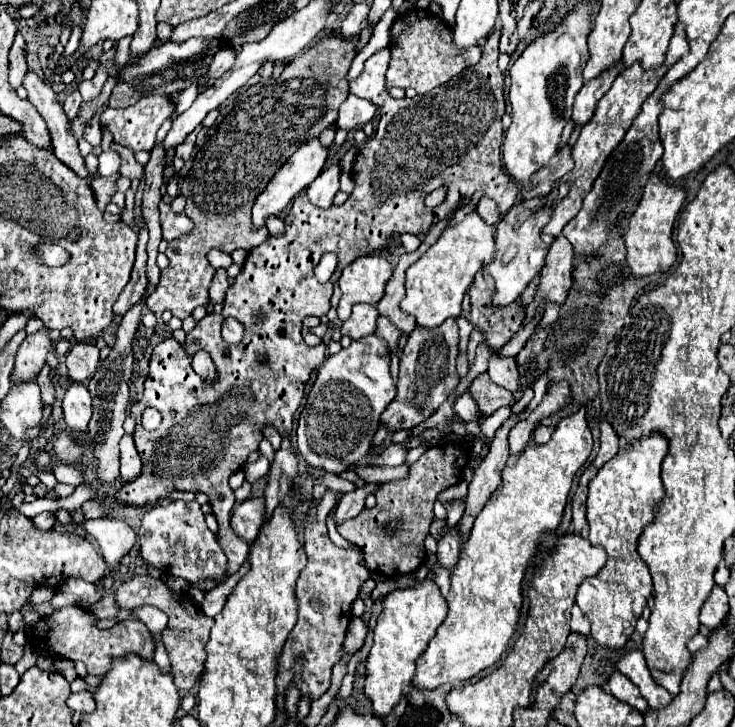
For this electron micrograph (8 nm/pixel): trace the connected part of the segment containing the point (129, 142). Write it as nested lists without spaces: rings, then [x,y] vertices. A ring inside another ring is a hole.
[[[148,95],[138,99],[134,105],[126,109],[106,109],[100,117],[100,121],[114,133],[114,141],[122,143],[124,147],[130,147],[132,151],[152,151],[156,143],[156,133],[160,125],[174,113],[174,101],[168,95]]]

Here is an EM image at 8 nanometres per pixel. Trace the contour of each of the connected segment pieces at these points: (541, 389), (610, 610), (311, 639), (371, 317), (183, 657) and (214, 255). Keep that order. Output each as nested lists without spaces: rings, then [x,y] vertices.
[[[545,373],[543,375],[541,375],[533,384],[532,389],[534,391],[534,397],[533,399],[530,401],[530,405],[528,405],[528,409],[526,409],[526,411],[524,411],[524,413],[522,413],[522,415],[520,415],[520,417],[522,417],[522,419],[524,419],[524,417],[526,417],[526,415],[528,415],[528,413],[530,413],[530,411],[532,411],[532,409],[534,409],[534,407],[536,407],[536,405],[539,405],[540,401],[542,401],[546,391],[547,391],[547,386],[549,383],[550,379],[548,377],[548,374]]]
[[[660,433],[644,435],[622,447],[588,483],[588,541],[606,549],[606,565],[600,575],[586,579],[578,587],[576,603],[590,619],[590,635],[602,647],[620,649],[636,629],[636,621],[652,593],[652,577],[636,551],[642,529],[654,519],[654,505],[664,497],[660,465],[668,453],[668,439]]]
[[[326,491],[324,495],[322,495],[322,499],[320,499],[320,503],[316,505],[316,517],[314,519],[308,519],[306,517],[306,521],[304,521],[304,549],[306,549],[306,555],[308,555],[308,565],[302,569],[302,573],[300,573],[300,577],[298,577],[298,581],[296,581],[296,601],[298,601],[298,621],[296,621],[296,625],[294,625],[294,629],[290,631],[290,635],[288,635],[288,639],[286,639],[286,643],[284,643],[284,647],[282,647],[282,651],[280,651],[280,657],[276,659],[276,709],[278,711],[284,711],[284,709],[280,709],[280,705],[284,705],[284,689],[288,689],[288,685],[292,685],[292,681],[296,681],[296,685],[300,685],[300,693],[304,693],[304,697],[310,697],[310,699],[318,699],[320,695],[324,695],[326,691],[328,691],[328,687],[330,687],[330,673],[332,673],[332,665],[336,663],[336,661],[340,661],[340,657],[342,657],[342,645],[344,645],[344,635],[346,635],[346,629],[348,629],[348,625],[351,620],[351,606],[358,597],[360,597],[360,585],[366,581],[366,579],[370,579],[370,571],[364,567],[364,563],[362,563],[362,551],[358,551],[358,549],[340,549],[340,547],[336,547],[332,541],[330,541],[330,537],[328,537],[328,531],[326,531],[326,517],[328,517],[328,513],[334,509],[334,505],[338,503],[338,495],[334,493],[334,491]]]
[[[358,303],[358,305],[352,307],[350,319],[342,323],[340,331],[342,331],[342,335],[348,335],[352,339],[360,339],[360,337],[374,333],[376,319],[378,319],[378,311],[376,311],[374,305]]]
[[[136,575],[136,577],[126,579],[118,587],[114,599],[116,599],[118,609],[132,609],[132,607],[140,607],[140,605],[154,605],[154,607],[158,607],[160,611],[164,611],[168,615],[168,624],[166,631],[162,633],[162,641],[164,641],[164,647],[166,647],[170,663],[172,663],[174,683],[176,683],[176,687],[180,691],[192,689],[196,679],[204,671],[204,659],[206,659],[204,645],[208,641],[210,627],[214,625],[214,619],[206,617],[204,611],[200,609],[200,605],[196,607],[186,591],[176,591],[174,593],[162,579],[154,579],[150,575]]]
[[[212,249],[212,251],[208,253],[208,261],[210,261],[210,265],[212,265],[214,269],[220,269],[220,267],[228,267],[228,265],[232,265],[230,255],[226,255],[226,253],[218,251],[218,249]]]

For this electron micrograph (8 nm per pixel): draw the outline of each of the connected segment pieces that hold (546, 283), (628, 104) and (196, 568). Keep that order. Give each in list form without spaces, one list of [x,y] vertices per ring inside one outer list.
[[[556,237],[550,245],[550,251],[546,255],[546,265],[542,269],[538,293],[532,305],[526,307],[526,321],[534,317],[536,305],[546,299],[546,303],[564,303],[568,297],[568,291],[572,287],[572,269],[574,269],[574,257],[572,257],[572,245],[564,241],[564,237]]]
[[[676,23],[676,29],[674,29],[674,35],[672,35],[670,47],[668,47],[668,51],[666,51],[666,61],[664,61],[664,65],[660,65],[660,67],[656,67],[656,69],[642,69],[642,65],[630,65],[630,67],[626,67],[626,69],[614,79],[610,91],[598,101],[598,107],[596,107],[592,119],[582,127],[580,137],[578,137],[578,141],[576,141],[574,147],[572,147],[572,159],[576,161],[576,167],[574,167],[570,173],[566,173],[564,179],[562,179],[562,181],[572,181],[572,187],[570,187],[570,191],[568,191],[568,195],[566,195],[564,199],[556,199],[556,201],[560,201],[560,203],[556,205],[550,223],[544,227],[544,233],[556,237],[556,235],[562,233],[564,225],[566,225],[572,217],[576,217],[576,213],[580,211],[580,205],[582,205],[584,197],[590,193],[592,183],[594,183],[596,177],[600,175],[600,171],[602,171],[608,155],[616,149],[616,145],[620,145],[620,141],[624,139],[624,133],[632,127],[634,119],[638,117],[642,103],[656,91],[656,85],[662,81],[662,77],[666,75],[666,71],[668,71],[676,61],[680,61],[680,57],[682,57],[686,51],[688,51],[688,41],[686,41],[686,37],[684,37],[684,25]]]
[[[174,501],[168,505],[154,505],[144,517],[138,529],[140,553],[152,567],[170,573],[172,577],[182,577],[188,583],[198,583],[202,579],[214,577],[224,579],[226,557],[216,541],[216,535],[206,527],[204,513],[196,501]]]

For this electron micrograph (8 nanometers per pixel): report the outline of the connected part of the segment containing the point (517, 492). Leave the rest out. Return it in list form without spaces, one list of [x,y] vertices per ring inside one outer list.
[[[584,407],[570,417],[564,417],[558,427],[554,429],[552,437],[544,445],[530,445],[520,455],[516,465],[502,469],[502,485],[498,487],[496,495],[492,495],[484,509],[474,519],[470,529],[468,541],[462,545],[458,555],[458,563],[450,575],[450,593],[448,601],[448,615],[444,623],[438,627],[434,639],[428,643],[428,649],[416,659],[416,677],[412,679],[412,687],[416,689],[436,689],[446,683],[460,683],[468,681],[470,677],[478,675],[480,671],[494,665],[500,655],[506,651],[510,637],[514,635],[516,621],[522,607],[522,579],[530,559],[536,555],[538,539],[542,533],[550,533],[558,527],[560,517],[566,507],[566,499],[572,487],[572,479],[576,471],[586,463],[592,451],[592,433],[586,425]]]

